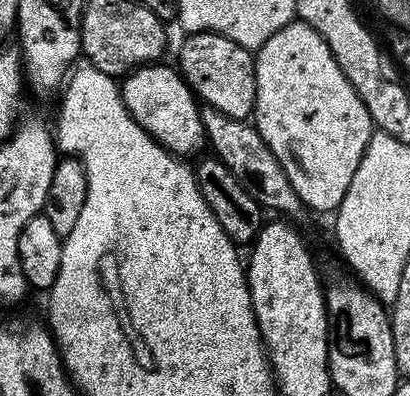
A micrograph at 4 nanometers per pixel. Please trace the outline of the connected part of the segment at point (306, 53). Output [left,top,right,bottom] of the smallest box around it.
[252,20,372,212]

